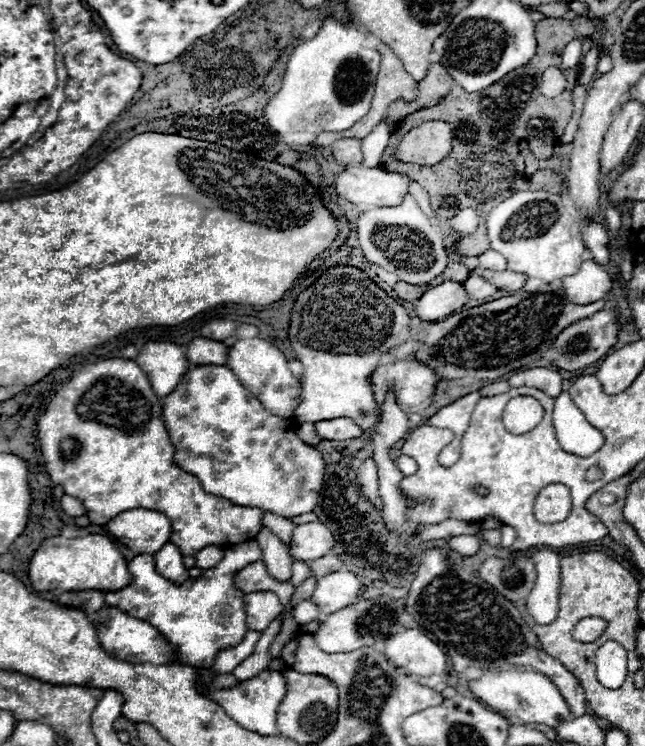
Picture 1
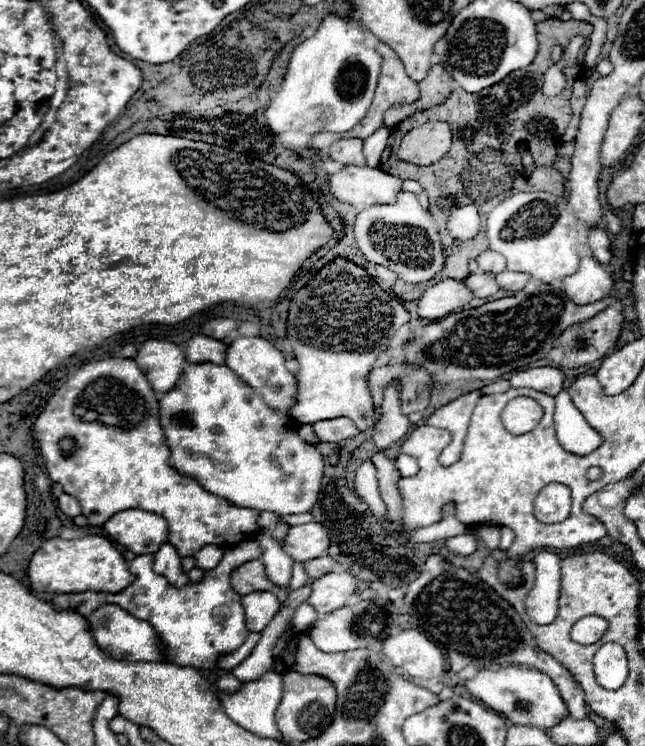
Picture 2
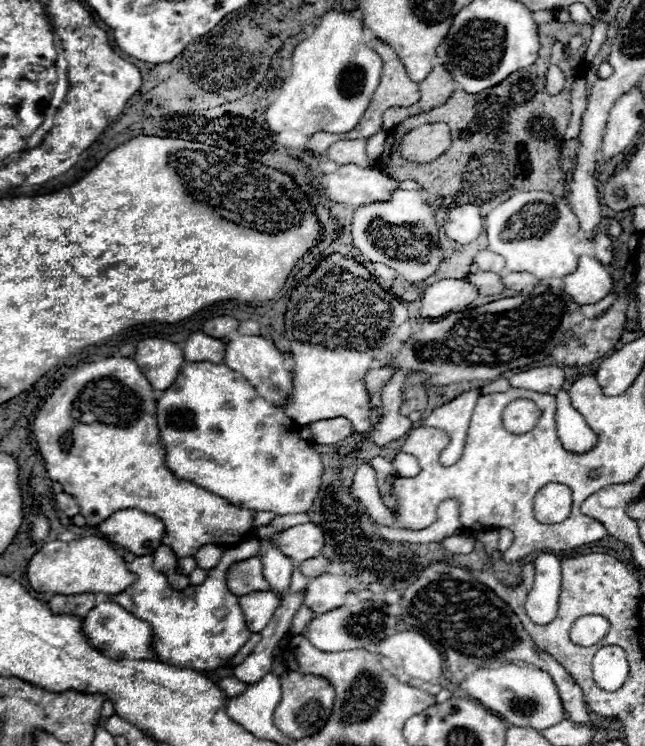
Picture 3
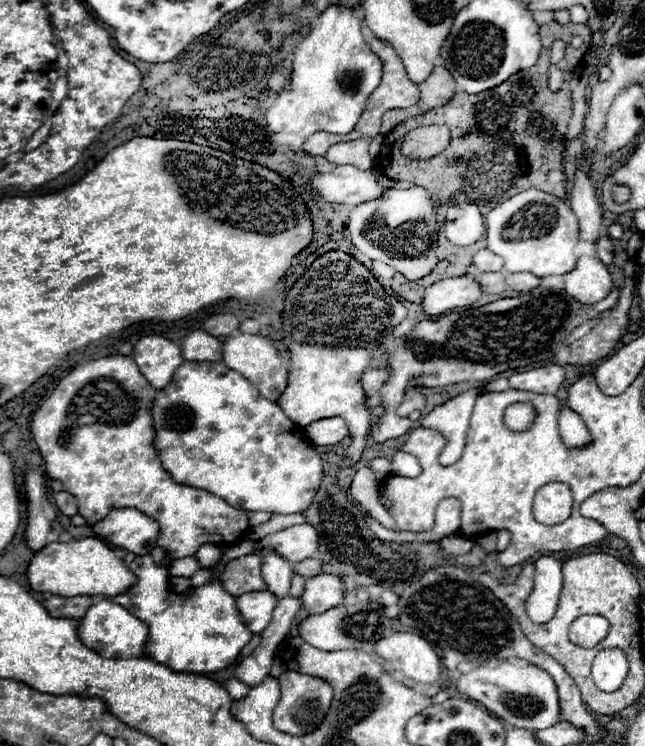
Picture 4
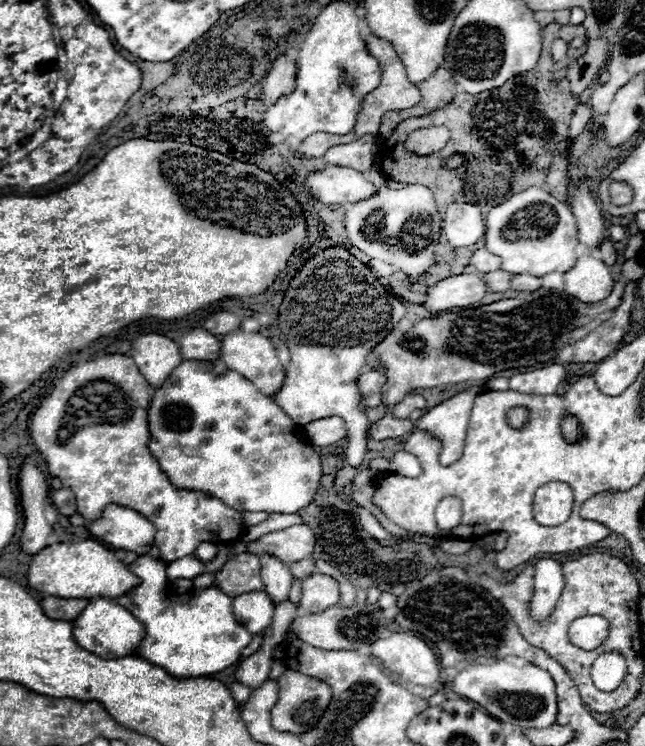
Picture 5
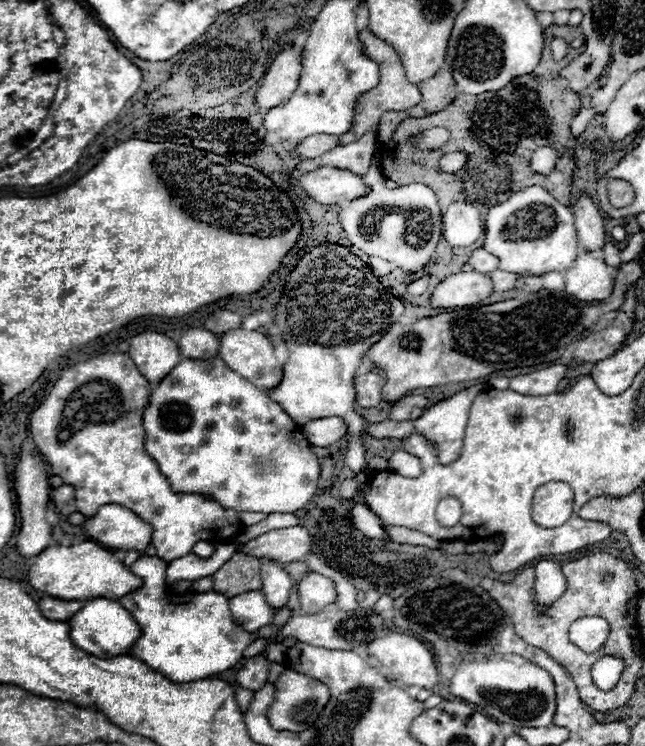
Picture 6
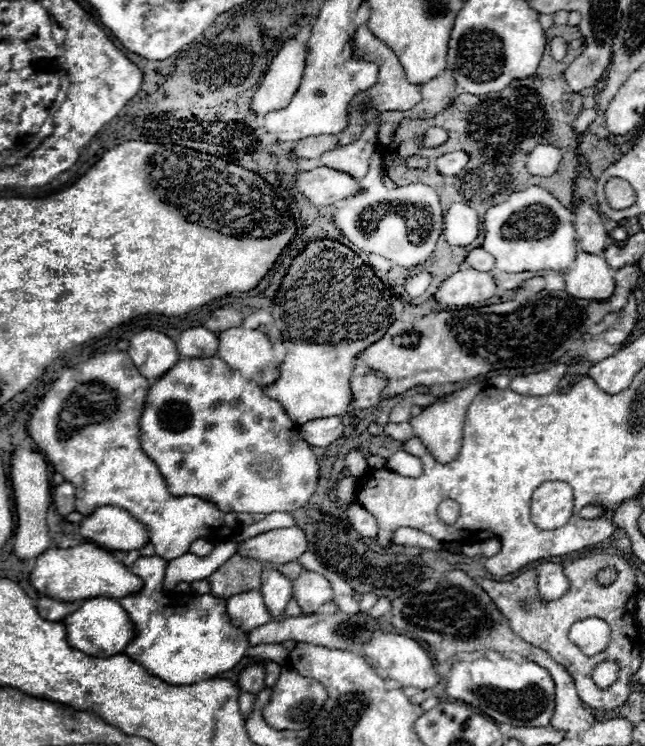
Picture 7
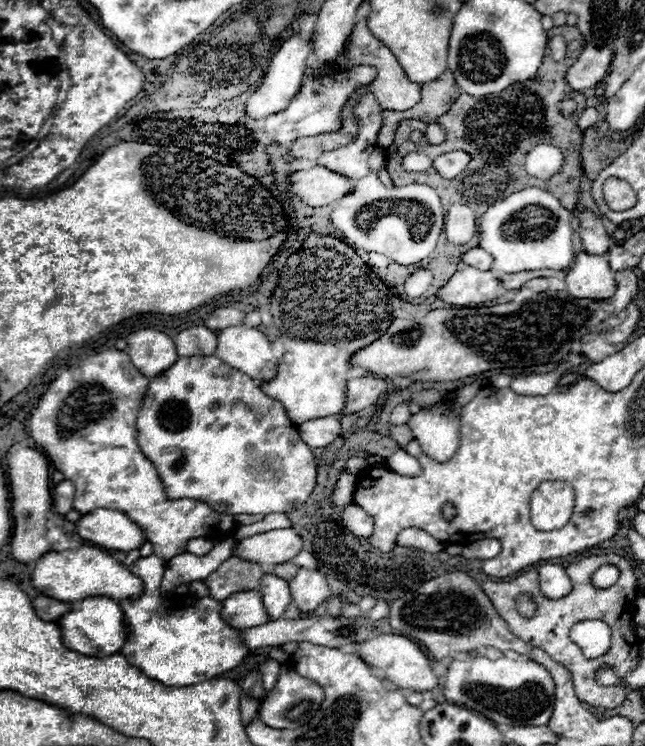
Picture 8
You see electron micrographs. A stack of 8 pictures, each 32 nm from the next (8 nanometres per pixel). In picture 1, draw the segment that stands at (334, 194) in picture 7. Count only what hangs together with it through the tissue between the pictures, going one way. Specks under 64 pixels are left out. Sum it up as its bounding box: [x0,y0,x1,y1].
[334,166,410,206]

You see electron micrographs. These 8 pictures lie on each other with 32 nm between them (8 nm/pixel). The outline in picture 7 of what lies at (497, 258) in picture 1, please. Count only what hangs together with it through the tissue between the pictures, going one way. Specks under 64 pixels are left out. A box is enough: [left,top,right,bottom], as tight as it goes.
[466,248,496,272]

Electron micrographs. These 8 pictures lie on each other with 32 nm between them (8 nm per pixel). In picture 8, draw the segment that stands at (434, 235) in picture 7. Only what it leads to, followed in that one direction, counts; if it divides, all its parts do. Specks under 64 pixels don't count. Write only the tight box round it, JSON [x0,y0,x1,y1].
[332,147,444,266]

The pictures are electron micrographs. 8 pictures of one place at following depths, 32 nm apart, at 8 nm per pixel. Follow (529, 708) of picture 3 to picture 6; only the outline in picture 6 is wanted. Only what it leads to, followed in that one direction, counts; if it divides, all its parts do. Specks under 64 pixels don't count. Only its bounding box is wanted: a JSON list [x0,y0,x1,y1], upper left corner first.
[450,660,556,728]

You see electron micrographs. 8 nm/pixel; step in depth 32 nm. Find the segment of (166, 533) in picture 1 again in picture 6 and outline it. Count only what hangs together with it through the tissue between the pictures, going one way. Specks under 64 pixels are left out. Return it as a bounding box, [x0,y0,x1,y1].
[82,506,152,552]

